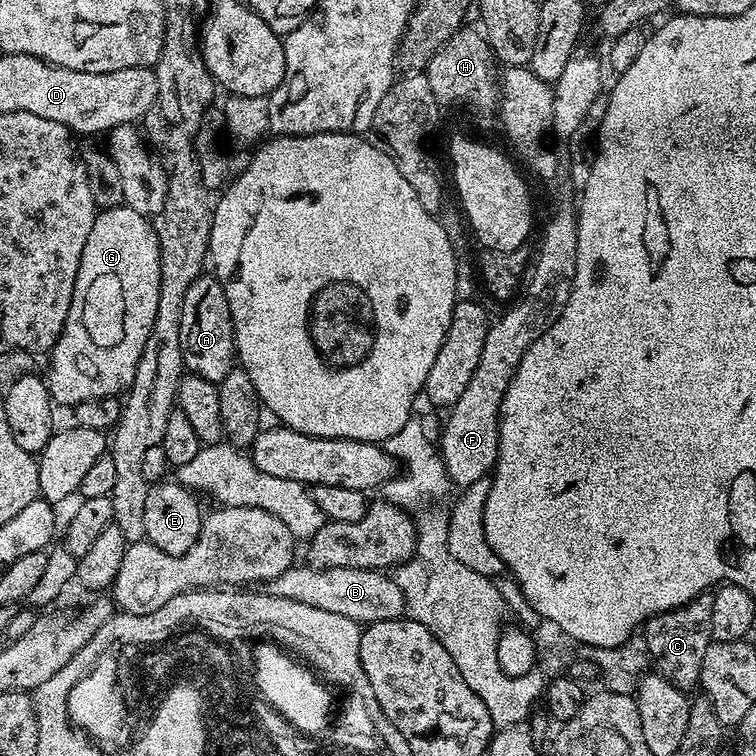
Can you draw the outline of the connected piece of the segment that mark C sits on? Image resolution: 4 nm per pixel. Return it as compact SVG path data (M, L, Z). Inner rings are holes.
M705 594L697 596L689 604L683 604L681 608L660 612L657 616L644 621L642 632L648 642L651 663L655 671L665 676L675 688L689 690L688 688L695 689L699 685L706 650L714 642L712 638L713 614L712 596Z

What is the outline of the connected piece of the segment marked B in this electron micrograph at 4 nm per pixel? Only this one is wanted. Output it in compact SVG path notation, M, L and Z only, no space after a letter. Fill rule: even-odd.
M293 566L278 574L276 580L267 581L268 595L290 598L294 602L306 602L306 606L318 606L318 610L330 610L330 614L342 614L342 618L350 618L361 626L398 620L405 615L402 590L398 582L383 571L374 568L307 567Z

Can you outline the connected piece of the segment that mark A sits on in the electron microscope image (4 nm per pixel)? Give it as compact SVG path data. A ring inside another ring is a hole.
M202 274L186 290L186 302L180 323L180 345L185 369L193 376L206 378L214 385L230 374L237 363L236 332L232 329L232 315L224 288L215 275Z

